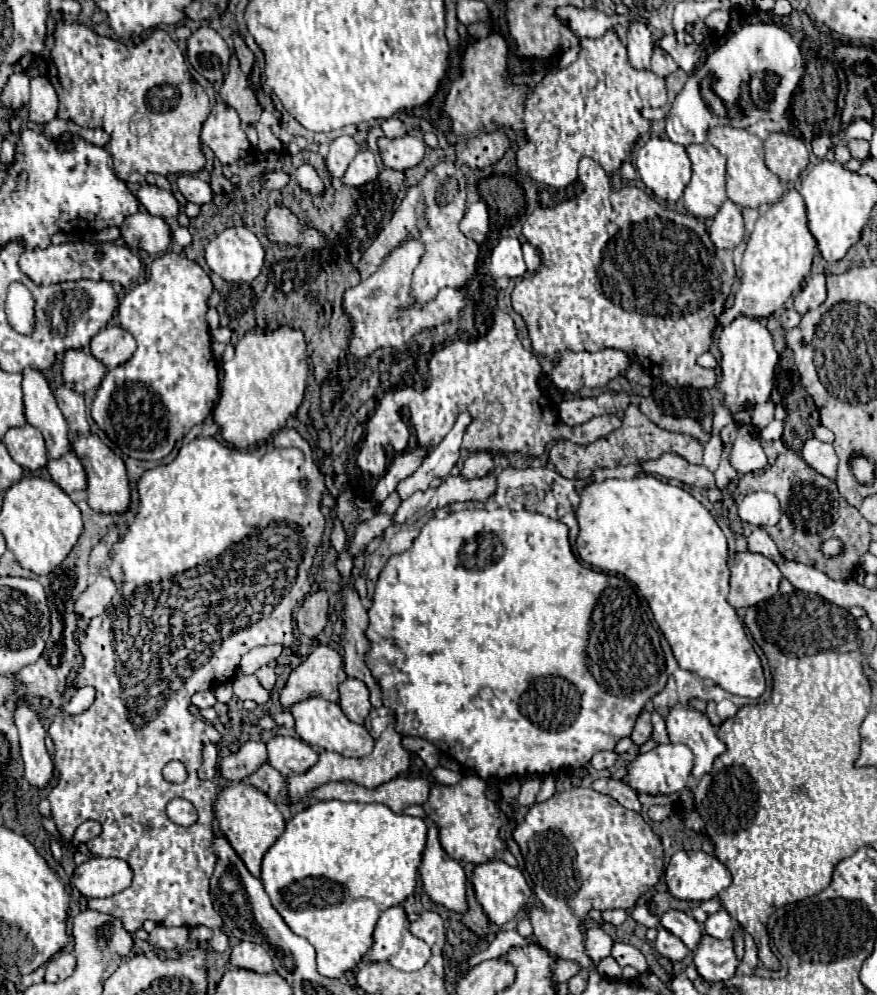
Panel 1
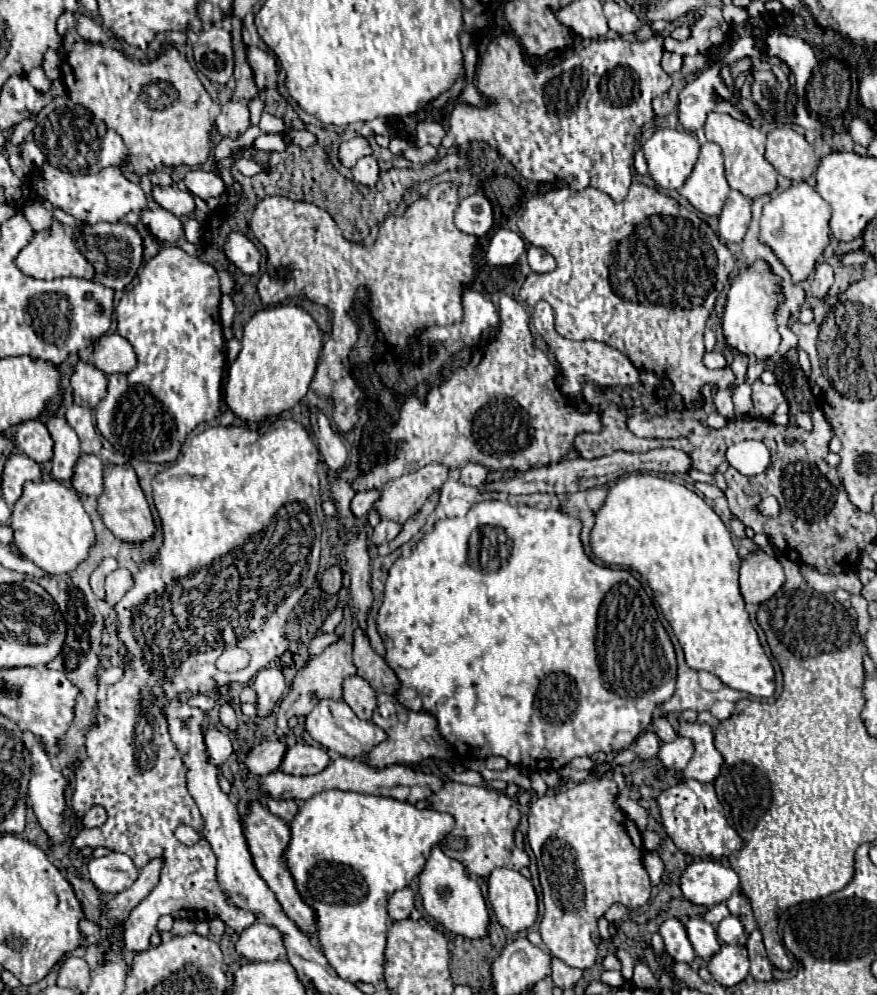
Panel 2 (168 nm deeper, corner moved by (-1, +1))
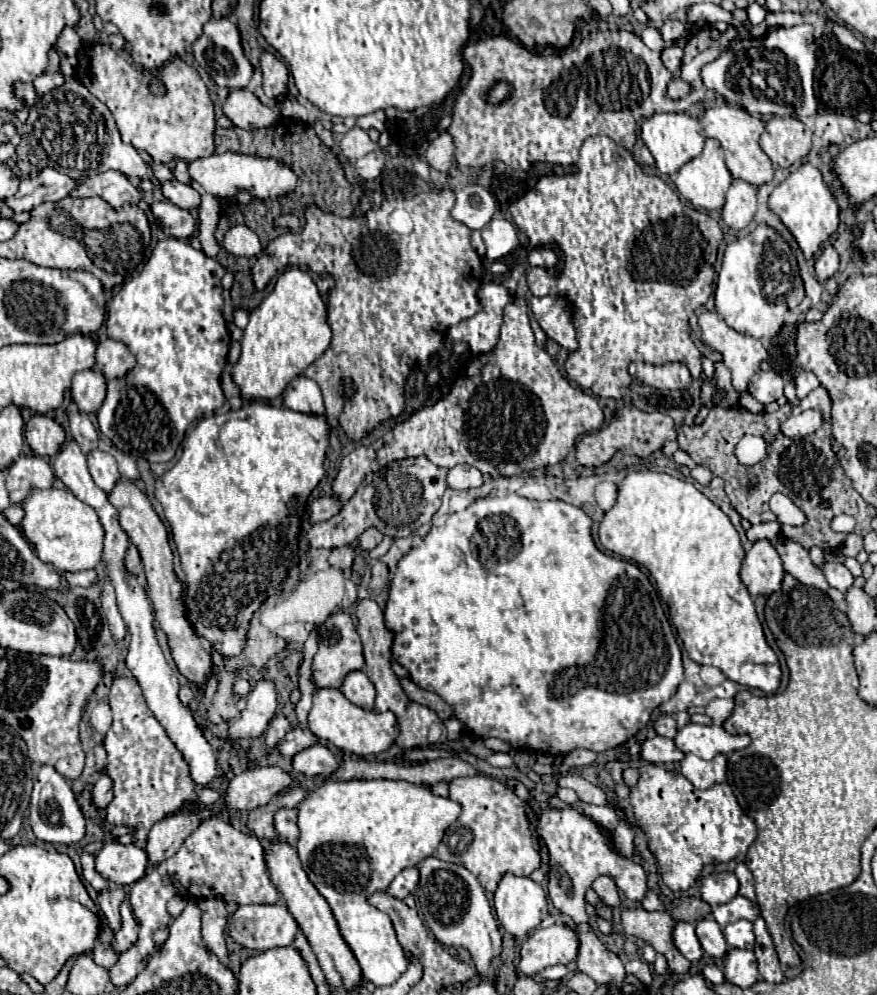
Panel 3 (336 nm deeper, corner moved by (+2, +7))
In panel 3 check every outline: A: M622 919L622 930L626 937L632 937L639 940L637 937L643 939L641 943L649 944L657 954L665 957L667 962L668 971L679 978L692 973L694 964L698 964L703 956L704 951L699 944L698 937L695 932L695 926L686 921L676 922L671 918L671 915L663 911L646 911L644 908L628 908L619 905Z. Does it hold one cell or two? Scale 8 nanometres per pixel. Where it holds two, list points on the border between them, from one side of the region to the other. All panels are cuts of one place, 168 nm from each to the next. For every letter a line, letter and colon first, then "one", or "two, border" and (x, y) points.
A: two, border (676, 922), (671, 929), (672, 943), (686, 958), (694, 963)

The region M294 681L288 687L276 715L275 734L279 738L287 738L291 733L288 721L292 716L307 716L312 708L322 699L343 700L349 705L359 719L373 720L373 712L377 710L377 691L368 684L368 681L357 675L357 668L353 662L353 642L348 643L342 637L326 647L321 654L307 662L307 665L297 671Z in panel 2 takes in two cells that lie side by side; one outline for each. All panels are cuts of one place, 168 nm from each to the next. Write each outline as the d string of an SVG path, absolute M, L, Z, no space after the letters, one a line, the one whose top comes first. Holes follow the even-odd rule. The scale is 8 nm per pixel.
M340 637L338 641L326 647L319 656L308 661L307 665L297 672L294 681L278 704L279 710L275 718L275 734L279 738L288 739L291 733L288 721L292 716L307 716L322 699L343 700L343 682L346 678L357 674L357 668L353 662L353 642L348 643L348 641Z
M354 674L343 682L343 701L349 705L359 719L373 720L373 712L377 710L377 691Z

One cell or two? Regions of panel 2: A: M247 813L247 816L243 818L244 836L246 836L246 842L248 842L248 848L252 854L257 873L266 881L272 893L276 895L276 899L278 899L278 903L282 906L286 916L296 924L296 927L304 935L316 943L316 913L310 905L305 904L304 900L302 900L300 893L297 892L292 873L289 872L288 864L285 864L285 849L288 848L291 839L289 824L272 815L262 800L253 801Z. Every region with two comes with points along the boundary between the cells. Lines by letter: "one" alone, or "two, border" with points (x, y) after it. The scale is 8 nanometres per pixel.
A: one

